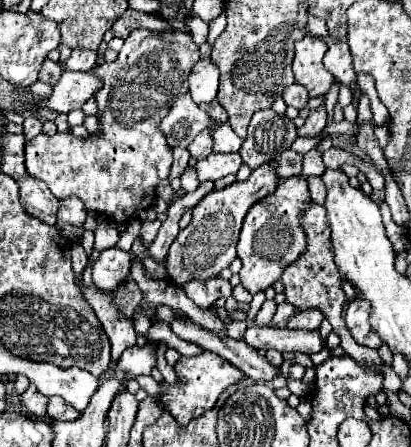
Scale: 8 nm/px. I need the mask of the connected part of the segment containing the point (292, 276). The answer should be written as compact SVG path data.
M311 201L307 211L303 213L303 223L305 223L305 233L307 233L307 251L293 265L289 265L281 275L281 279L285 283L287 301L293 303L299 311L311 309L311 307L321 309L325 319L329 319L329 323L333 325L333 331L341 337L341 347L345 349L345 353L361 365L373 365L383 375L383 359L379 357L379 353L375 349L367 349L363 345L357 345L355 339L351 339L345 321L341 319L341 309L345 303L345 293L341 289L343 279L341 279L341 275L337 275L337 265L333 263L331 231L329 231L329 223L327 223L327 215L325 215L323 205L317 205Z

